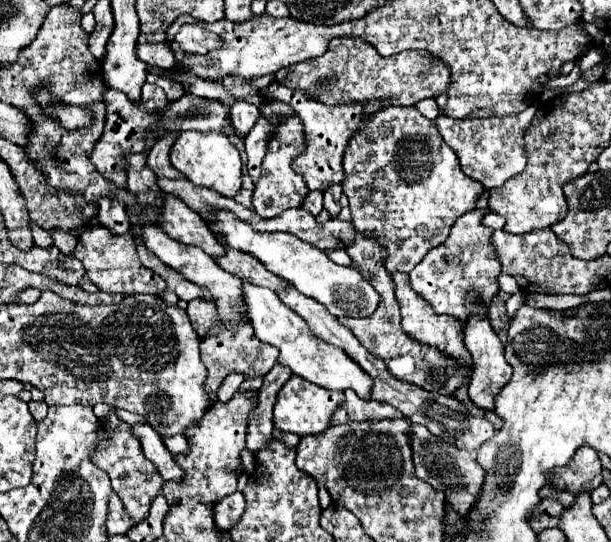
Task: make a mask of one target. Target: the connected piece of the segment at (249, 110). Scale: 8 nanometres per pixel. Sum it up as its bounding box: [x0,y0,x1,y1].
[230,100,260,138]

